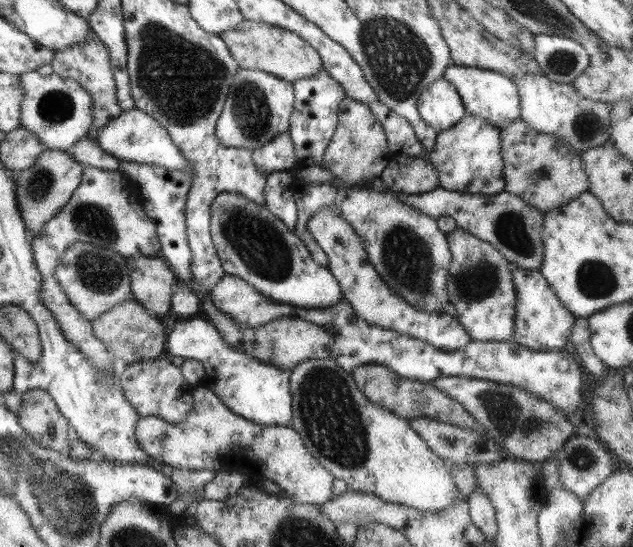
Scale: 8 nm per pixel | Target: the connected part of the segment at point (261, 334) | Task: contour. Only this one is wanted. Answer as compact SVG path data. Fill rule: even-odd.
M209 291L205 292L203 299L206 315L219 331L224 343L240 353L252 356L260 363L273 365L280 370L292 370L299 363L304 363L308 359L331 357L332 336L319 325L291 316L272 319L270 323L265 323L260 327L246 327L245 325L238 325L225 313L216 309L215 305L209 300Z

